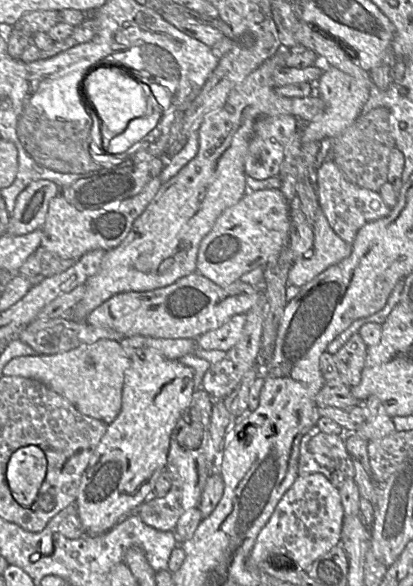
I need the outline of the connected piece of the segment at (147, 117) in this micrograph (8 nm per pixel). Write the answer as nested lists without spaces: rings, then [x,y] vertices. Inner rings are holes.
[[[99,69],[92,73],[87,80],[87,90],[102,122],[102,148],[109,154],[119,154],[129,149],[153,130],[164,115],[156,95],[153,93],[153,79],[135,77],[120,69]]]

